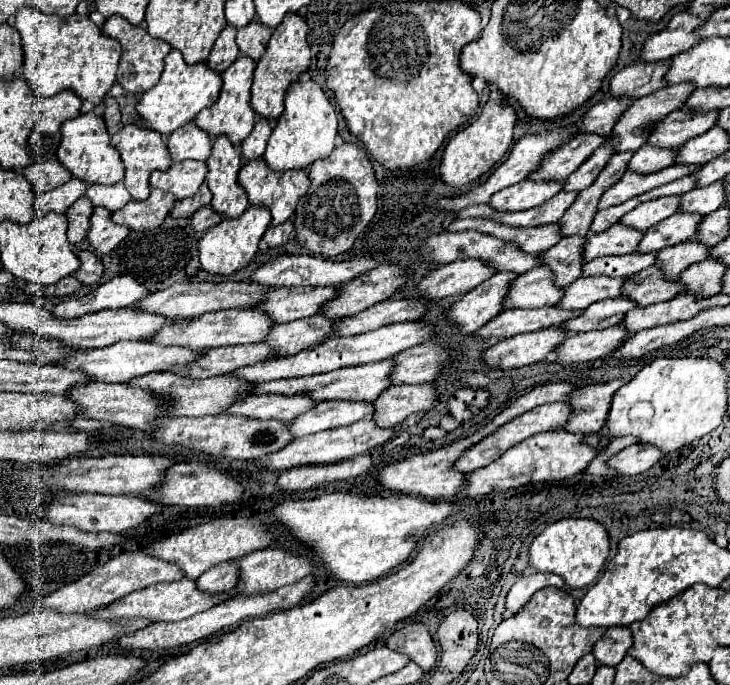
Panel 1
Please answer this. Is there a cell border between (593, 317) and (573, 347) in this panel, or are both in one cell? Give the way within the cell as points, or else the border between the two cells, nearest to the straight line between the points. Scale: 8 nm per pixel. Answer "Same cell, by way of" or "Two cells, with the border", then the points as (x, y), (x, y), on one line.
Two cells, with the border (570, 334), (596, 330), (605, 330), (611, 328), (612, 326), (617, 326), (618, 324), (622, 323)

